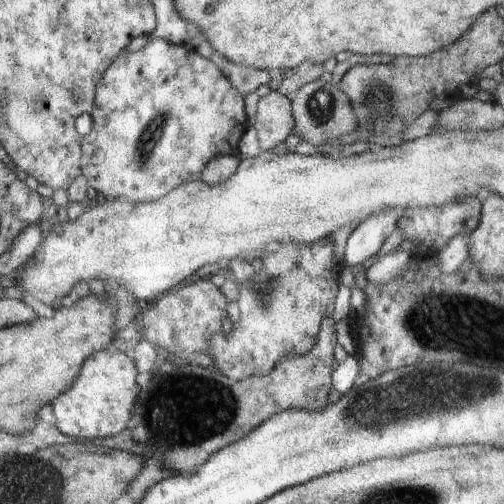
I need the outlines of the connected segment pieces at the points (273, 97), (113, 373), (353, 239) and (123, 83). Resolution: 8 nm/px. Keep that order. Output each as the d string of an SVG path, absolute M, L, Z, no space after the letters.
M271 91L260 98L253 126L259 140L262 151L281 150L286 138L292 134L294 117L291 109L291 101L279 91Z
M108 348L89 356L83 364L79 379L72 385L68 392L59 396L50 408L55 414L56 426L68 436L76 438L106 438L116 436L122 430L128 428L131 416L135 414L135 404L138 403L138 368L133 356L123 353L117 348Z
M386 211L370 215L350 234L344 252L344 266L352 266L355 272L368 270L378 256L382 244L394 234L401 212Z
M150 39L142 49L135 53L124 53L119 56L114 63L108 67L107 75L98 84L95 92L94 110L90 111L92 116L93 128L88 135L83 138L83 173L89 186L94 190L104 194L106 201L115 201L123 198L130 201L133 205L141 205L152 201L157 201L173 188L184 185L190 181L197 181L201 178L202 169L207 170L214 164L228 164L231 157L238 157L238 140L246 130L248 121L244 111L244 98L238 92L225 74L222 74L218 67L207 58L200 56L199 52L193 50L188 43L172 44L164 39Z

